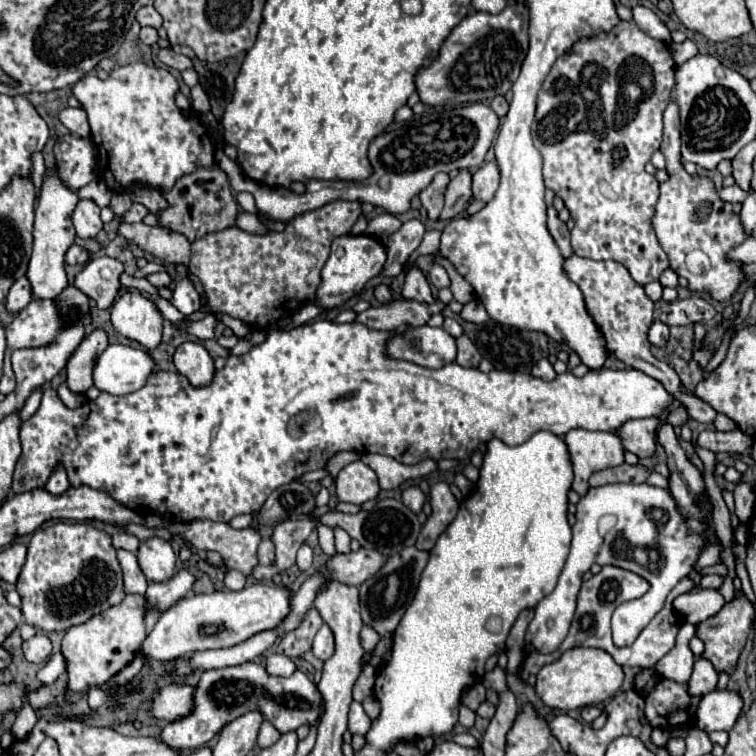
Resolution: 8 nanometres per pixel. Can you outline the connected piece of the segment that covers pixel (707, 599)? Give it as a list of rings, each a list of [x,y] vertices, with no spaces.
[[[698,589],[694,593],[684,593],[674,601],[674,609],[688,623],[702,623],[716,615],[726,605],[724,597],[716,589]]]

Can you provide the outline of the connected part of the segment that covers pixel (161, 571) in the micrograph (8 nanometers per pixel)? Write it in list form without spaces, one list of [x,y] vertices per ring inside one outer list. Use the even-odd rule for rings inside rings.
[[[150,537],[140,543],[138,549],[138,561],[148,581],[168,581],[174,575],[176,555],[168,541],[160,537]]]

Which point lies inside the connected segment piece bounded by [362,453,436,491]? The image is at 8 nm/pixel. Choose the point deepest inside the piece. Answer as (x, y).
(391, 473)

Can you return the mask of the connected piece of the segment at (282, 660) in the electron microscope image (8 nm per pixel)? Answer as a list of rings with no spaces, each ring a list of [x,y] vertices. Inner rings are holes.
[[[272,653],[268,655],[268,663],[266,663],[266,671],[270,675],[278,675],[278,677],[288,677],[296,671],[296,665],[292,659],[288,659],[286,655],[280,653]]]

